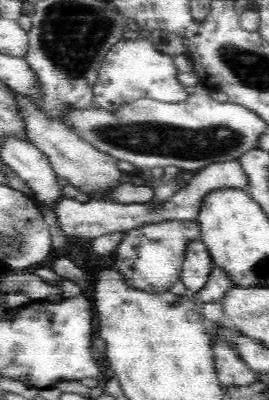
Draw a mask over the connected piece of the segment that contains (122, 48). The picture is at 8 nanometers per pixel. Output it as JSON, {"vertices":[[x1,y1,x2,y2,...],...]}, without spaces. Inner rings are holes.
{"vertices":[[123,39,118,41,101,65,93,88,94,102,105,109,114,109,121,103,139,98,152,98,161,102,183,102,188,93,185,85,177,80,173,57,154,47,150,39]]}

